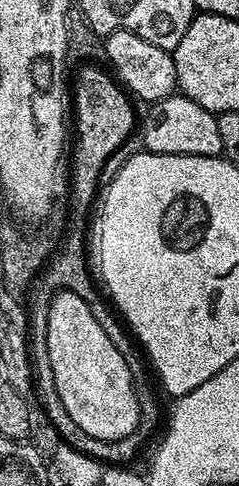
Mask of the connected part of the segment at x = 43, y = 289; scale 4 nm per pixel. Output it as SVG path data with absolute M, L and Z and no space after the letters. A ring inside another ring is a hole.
M83 66L83 67L80 67L80 68L83 68L83 69L81 69L80 72L77 73L76 76L75 76L75 132L76 132L76 136L75 136L75 149L73 149L72 152L71 152L71 186L69 186L69 193L70 193L70 220L69 220L69 231L66 233L65 239L62 241L61 247L58 249L58 251L55 252L55 254L54 254L53 256L51 256L51 258L50 258L49 260L47 260L45 267L43 268L43 270L42 270L41 272L39 272L38 277L37 277L37 279L35 280L35 282L34 282L34 284L33 284L33 287L30 289L29 297L31 296L31 304L29 303L29 311L28 311L28 314L27 314L27 350L28 350L28 352L31 353L31 371L32 371L32 373L38 374L38 375L36 375L36 376L34 377L34 380L33 380L33 396L34 396L34 399L36 399L36 398L39 399L39 408L38 408L38 411L39 411L40 413L43 413L43 414L45 414L45 415L48 416L48 422L50 422L52 425L54 425L56 431L58 431L59 433L62 433L62 440L65 441L65 443L67 443L67 444L71 444L72 447L74 447L77 451L83 452L85 455L91 456L92 459L98 460L98 461L102 462L104 465L107 465L107 466L123 466L123 465L126 465L128 462L131 462L131 461L127 461L127 460L133 459L134 456L137 455L138 452L142 450L142 448L143 448L143 443L145 443L146 440L150 438L150 436L151 436L151 431L154 430L154 428L155 428L155 423L157 423L158 420L159 420L159 408L158 408L157 405L155 405L155 396L154 396L153 393L151 393L151 388L150 388L150 384L151 384L152 377L151 377L150 375L148 375L149 377L147 377L147 376L139 376L139 375L136 375L136 376L134 377L134 382L135 382L135 394L136 394L136 396L139 397L139 426L133 430L133 434L129 434L128 436L126 436L125 438L121 438L120 440L102 440L101 438L93 438L93 437L90 436L89 434L85 434L85 430L81 430L80 428L75 427L75 423L73 422L73 418L69 418L68 416L66 416L66 415L64 414L63 407L59 404L59 395L57 394L57 390L55 389L55 383L53 382L53 378L52 378L51 375L50 375L50 374L51 374L51 367L49 366L49 346L47 345L47 315L49 314L49 306L51 305L51 297L52 297L52 295L53 295L54 293L61 292L61 291L72 292L73 294L77 294L78 296L82 296L82 297L83 297L83 300L86 302L86 304L90 304L90 305L91 305L91 309L93 310L93 314L94 314L95 317L97 318L97 322L101 322L101 326L104 328L105 331L107 331L107 333L109 334L109 338L110 338L111 340L114 340L114 341L116 341L116 342L122 341L121 338L122 338L122 336L123 336L123 332L124 332L124 336L125 336L125 328L124 328L124 325L121 323L120 317L119 317L118 315L116 315L116 313L113 311L112 305L111 305L110 303L108 303L108 301L107 301L106 299L104 299L104 297L101 295L100 289L97 287L97 284L96 284L96 288L97 288L97 289L95 289L95 284L94 284L93 281L91 281L91 272L90 272L89 269L87 269L87 260L86 260L86 258L83 257L83 219L86 218L86 216L87 216L87 211L89 211L90 208L91 208L91 203L93 203L94 200L95 200L95 203L96 203L97 193L100 191L100 188L99 188L99 179L101 179L102 176L103 176L103 167L105 167L106 164L110 162L110 160L111 160L111 155L113 155L114 152L117 151L118 148L121 147L122 144L125 143L126 140L130 138L130 136L131 136L131 131L133 131L134 128L135 128L135 131L136 131L136 128L137 128L137 116L136 116L136 120L135 120L135 108L134 108L133 105L131 105L131 103L133 103L132 97L131 97L130 95L128 95L128 93L127 93L126 91L124 91L124 89L121 87L121 85L120 85L118 79L116 79L116 77L115 77L114 75L112 75L112 73L111 73L110 71L108 71L108 69L107 69L106 67L103 67L104 69L103 69L103 68L87 68L87 67L91 67L91 66Z

